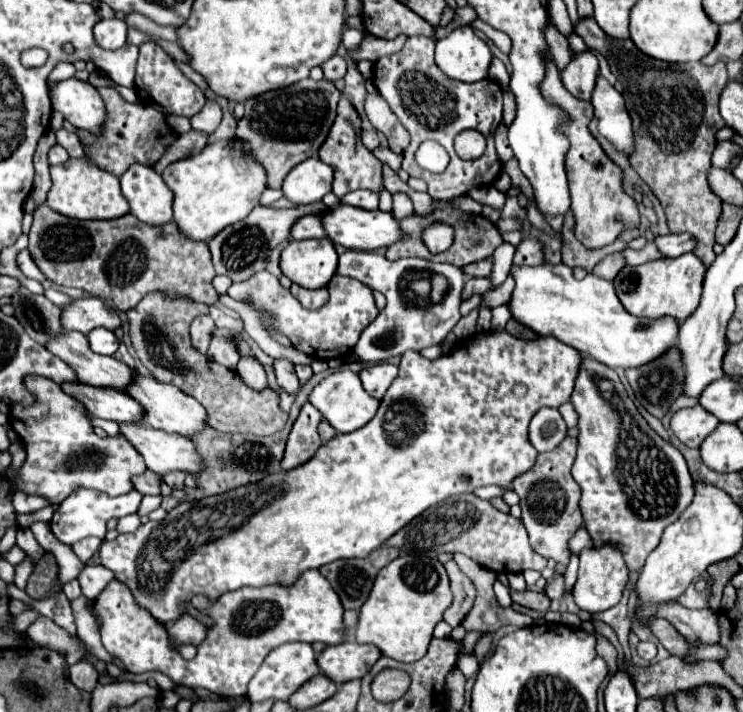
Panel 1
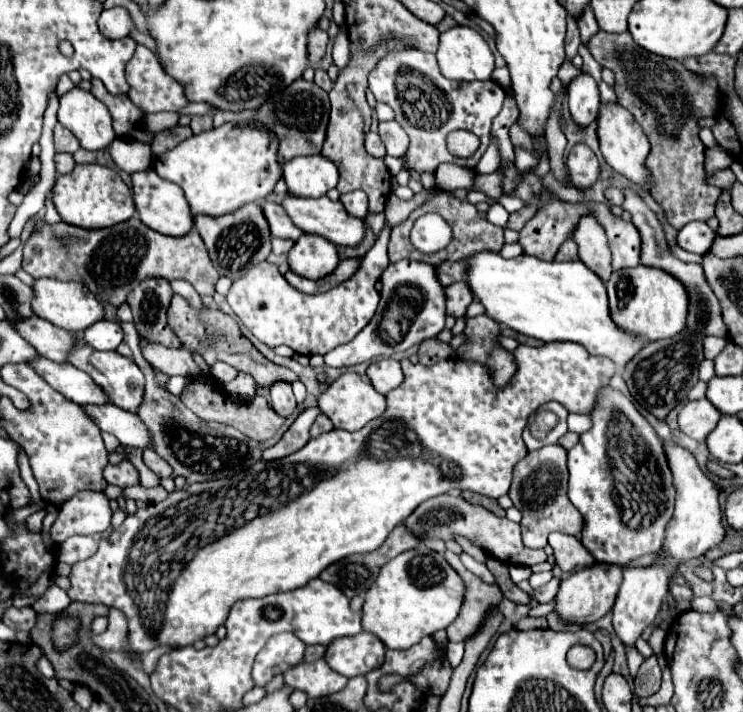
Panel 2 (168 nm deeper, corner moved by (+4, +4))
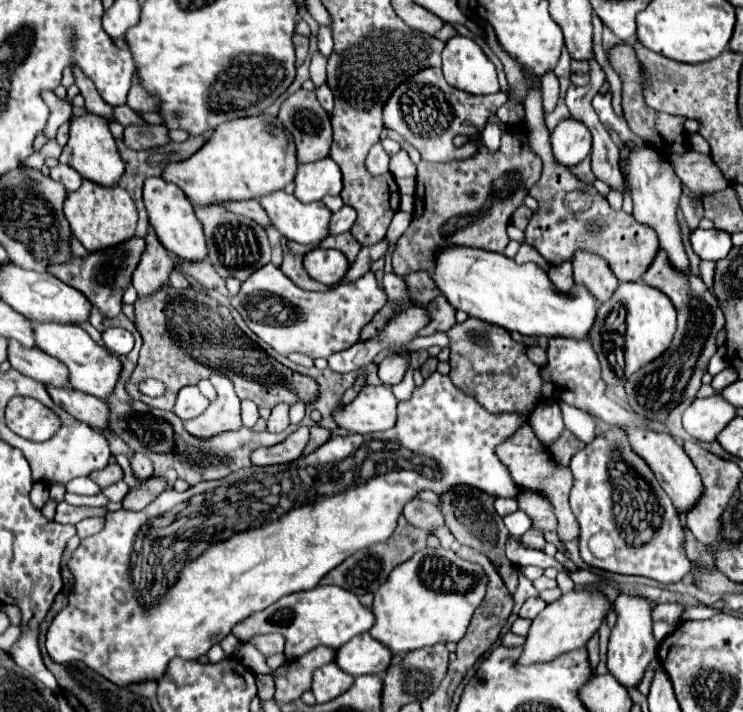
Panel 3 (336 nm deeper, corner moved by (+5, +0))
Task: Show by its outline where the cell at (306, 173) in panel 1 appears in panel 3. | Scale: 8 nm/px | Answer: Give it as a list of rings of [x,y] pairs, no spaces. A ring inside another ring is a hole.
[[[326,157],[308,165],[300,165],[294,183],[294,195],[304,203],[312,203],[320,201],[324,195],[338,195],[342,191],[342,173],[340,167]]]

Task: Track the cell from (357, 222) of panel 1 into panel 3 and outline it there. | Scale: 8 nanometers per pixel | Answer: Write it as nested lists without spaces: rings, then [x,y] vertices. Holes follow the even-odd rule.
[[[274,191],[262,195],[260,205],[268,213],[270,223],[288,239],[302,245],[318,245],[328,237],[330,211],[322,201],[300,203],[294,195]]]

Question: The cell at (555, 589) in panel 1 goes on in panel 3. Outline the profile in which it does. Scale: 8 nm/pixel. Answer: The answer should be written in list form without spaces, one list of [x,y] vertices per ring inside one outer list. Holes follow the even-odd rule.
[[[530,597],[530,599],[526,599],[526,603],[524,603],[522,609],[520,609],[520,617],[524,617],[524,619],[534,619],[544,607],[546,607],[546,603],[544,603],[540,597]]]

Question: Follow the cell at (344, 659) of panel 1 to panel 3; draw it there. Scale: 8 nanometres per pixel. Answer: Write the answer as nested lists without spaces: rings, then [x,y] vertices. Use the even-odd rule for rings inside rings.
[[[364,633],[364,635],[356,635],[356,639],[350,639],[344,647],[340,647],[336,651],[336,665],[342,667],[342,671],[350,673],[350,675],[374,675],[374,673],[384,673],[388,669],[392,661],[392,651],[382,645],[380,641],[372,639],[370,633]]]

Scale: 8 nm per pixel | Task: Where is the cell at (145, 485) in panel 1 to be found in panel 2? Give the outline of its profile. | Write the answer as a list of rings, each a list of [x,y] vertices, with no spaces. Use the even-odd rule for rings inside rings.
[[[123,459],[117,465],[107,465],[103,473],[111,485],[119,485],[119,487],[139,485],[139,471],[129,459]]]

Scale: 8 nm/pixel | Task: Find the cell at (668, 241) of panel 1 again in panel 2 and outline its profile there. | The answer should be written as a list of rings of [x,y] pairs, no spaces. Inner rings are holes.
[[[691,221],[677,233],[677,245],[689,253],[703,255],[711,247],[715,233],[703,221]]]

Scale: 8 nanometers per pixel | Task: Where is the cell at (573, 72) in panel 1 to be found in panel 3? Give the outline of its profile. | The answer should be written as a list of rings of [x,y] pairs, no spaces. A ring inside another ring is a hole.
[[[574,119],[562,121],[552,131],[550,143],[552,143],[552,155],[556,163],[562,167],[578,165],[584,157],[590,155],[590,149],[592,149],[590,131]]]

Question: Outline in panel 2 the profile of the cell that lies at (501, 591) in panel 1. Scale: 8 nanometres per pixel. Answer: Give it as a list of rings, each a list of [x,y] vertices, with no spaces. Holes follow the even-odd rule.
[[[465,552],[461,554],[460,558],[465,567],[478,576],[482,581],[489,584],[496,583],[494,576],[487,569],[485,564],[473,560],[473,558]]]

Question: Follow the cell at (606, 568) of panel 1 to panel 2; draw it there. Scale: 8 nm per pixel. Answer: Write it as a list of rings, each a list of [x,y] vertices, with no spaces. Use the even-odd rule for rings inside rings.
[[[593,563],[587,569],[575,571],[565,581],[561,581],[559,593],[555,597],[557,601],[555,611],[559,613],[561,619],[573,621],[573,623],[591,623],[601,619],[607,611],[611,611],[615,603],[615,597],[621,585],[621,575],[623,575],[623,569],[619,565],[609,565],[609,563]]]

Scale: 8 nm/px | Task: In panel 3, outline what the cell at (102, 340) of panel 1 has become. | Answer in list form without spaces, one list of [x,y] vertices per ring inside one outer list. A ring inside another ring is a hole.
[[[108,327],[102,333],[102,339],[104,339],[106,349],[110,349],[116,355],[128,355],[134,347],[132,333],[126,331],[126,329],[120,329],[120,327]]]

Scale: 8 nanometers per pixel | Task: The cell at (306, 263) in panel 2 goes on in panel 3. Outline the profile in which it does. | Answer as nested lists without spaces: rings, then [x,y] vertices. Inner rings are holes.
[[[318,247],[304,255],[304,267],[312,279],[320,281],[322,285],[334,287],[344,279],[350,267],[350,261],[340,251]]]

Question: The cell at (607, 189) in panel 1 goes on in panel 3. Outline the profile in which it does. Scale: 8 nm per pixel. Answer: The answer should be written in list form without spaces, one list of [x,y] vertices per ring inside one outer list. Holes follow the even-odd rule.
[[[578,251],[576,257],[574,257],[574,281],[582,287],[586,287],[598,303],[606,303],[614,291],[616,291],[616,285],[618,279],[612,275],[608,263],[598,257],[598,255],[590,255],[586,251]]]

